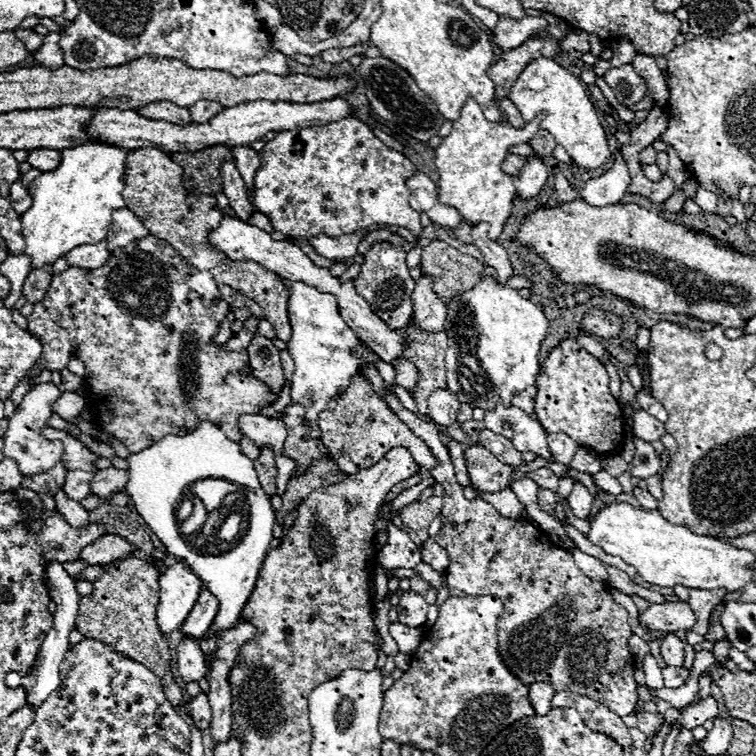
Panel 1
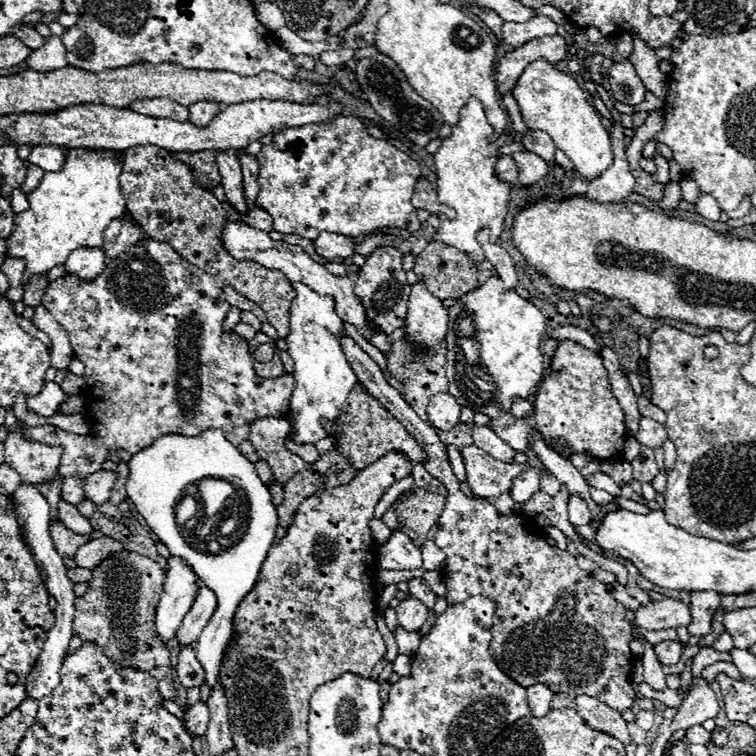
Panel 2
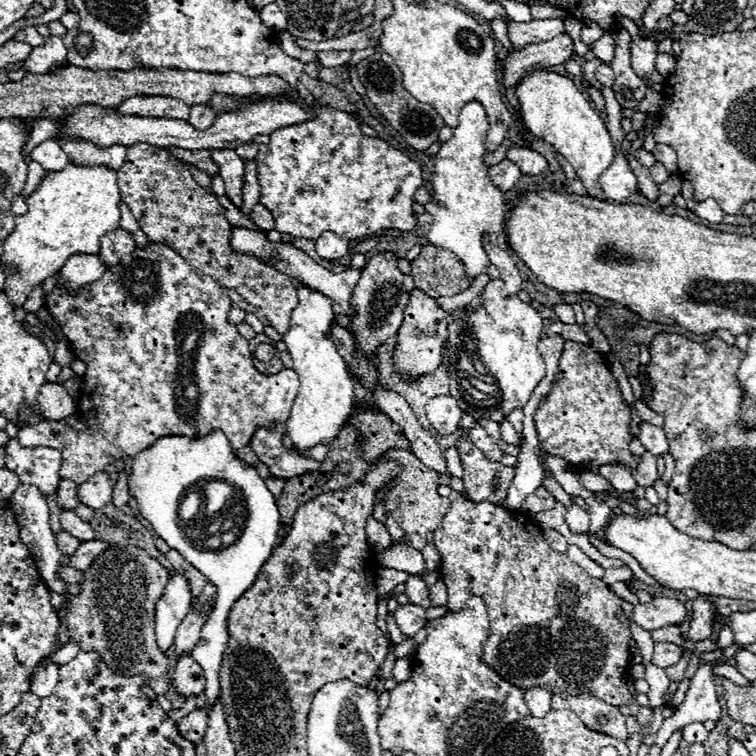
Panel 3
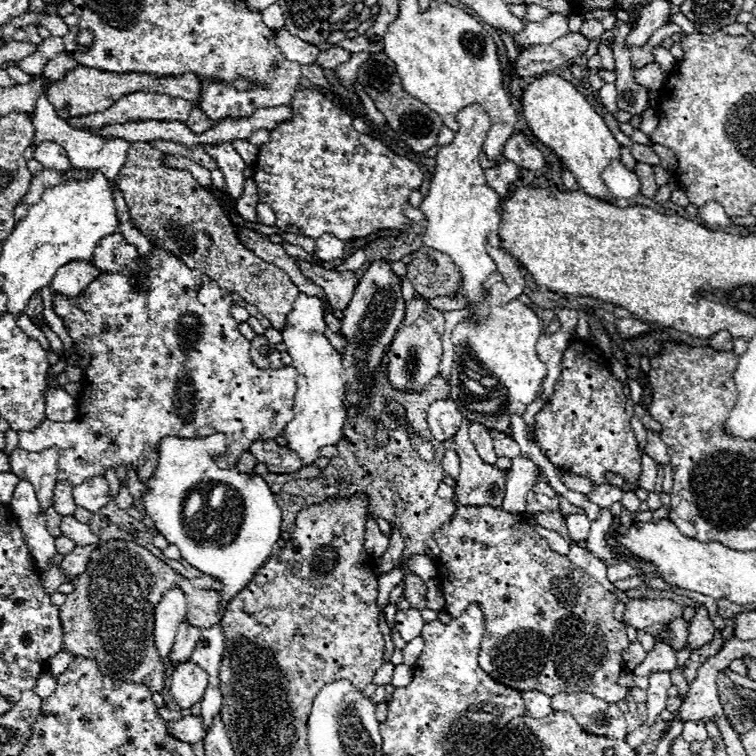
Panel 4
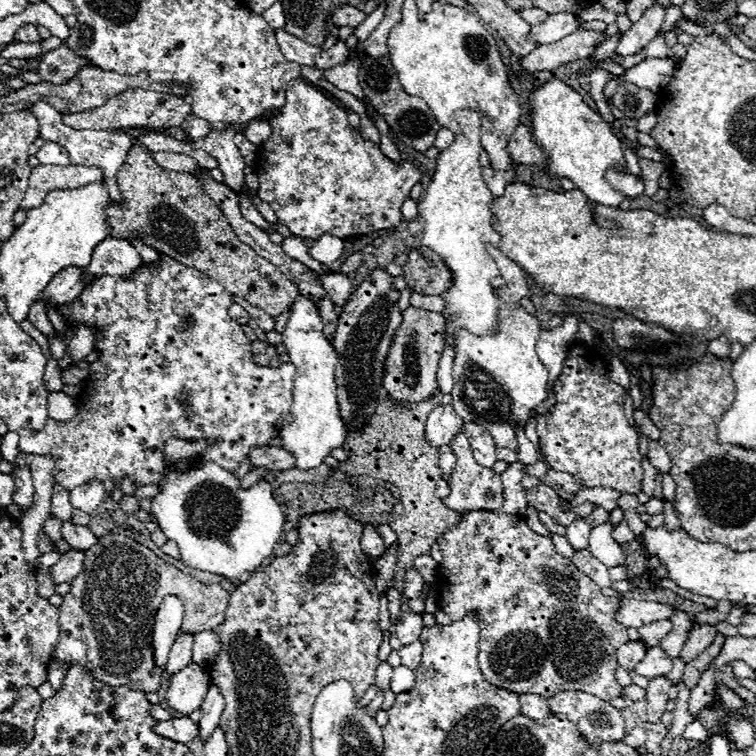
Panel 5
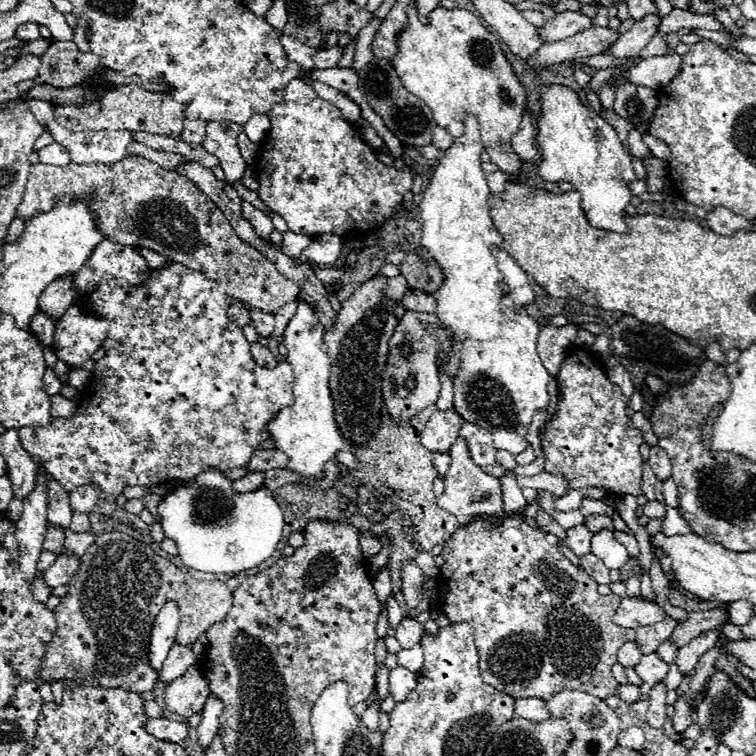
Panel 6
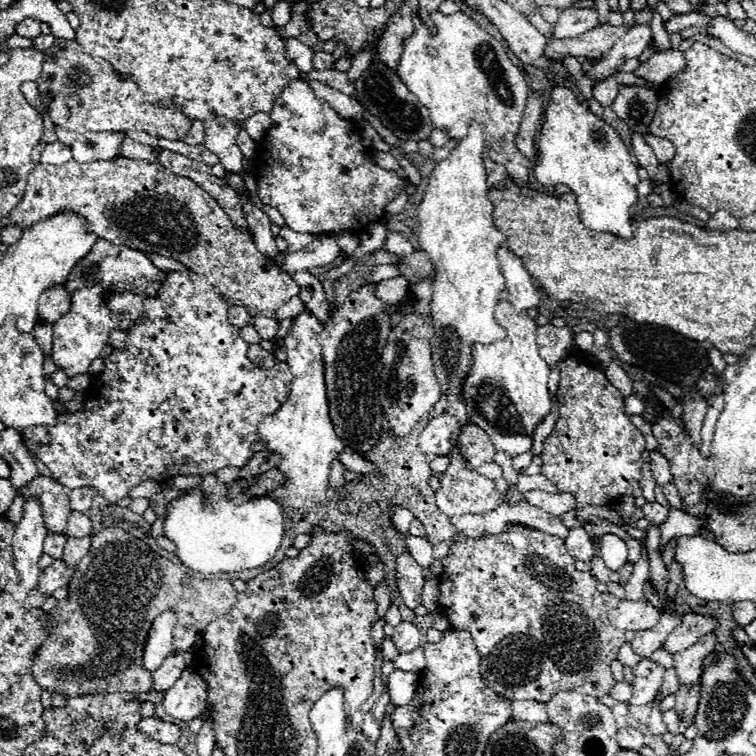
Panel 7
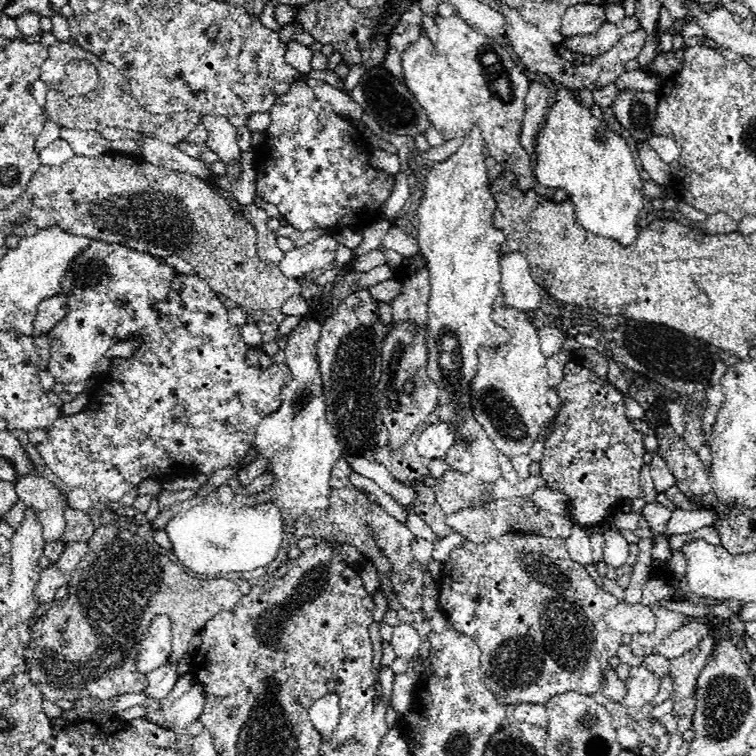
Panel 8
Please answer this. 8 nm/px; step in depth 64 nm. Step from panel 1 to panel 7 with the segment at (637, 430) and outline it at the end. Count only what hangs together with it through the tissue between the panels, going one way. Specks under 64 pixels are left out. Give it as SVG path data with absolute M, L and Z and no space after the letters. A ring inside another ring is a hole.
M652 450L652 452L650 452L650 458L652 458L652 462L650 462L650 466L652 466L652 476L654 476L656 484L664 486L664 484L672 482L670 462L668 462L658 450Z

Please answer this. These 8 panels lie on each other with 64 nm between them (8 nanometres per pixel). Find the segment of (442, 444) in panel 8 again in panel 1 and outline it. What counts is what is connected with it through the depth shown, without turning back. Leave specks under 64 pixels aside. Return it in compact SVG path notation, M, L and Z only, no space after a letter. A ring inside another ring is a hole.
M436 390L428 398L428 416L434 420L434 424L440 426L456 424L458 410L460 410L460 402L450 390Z

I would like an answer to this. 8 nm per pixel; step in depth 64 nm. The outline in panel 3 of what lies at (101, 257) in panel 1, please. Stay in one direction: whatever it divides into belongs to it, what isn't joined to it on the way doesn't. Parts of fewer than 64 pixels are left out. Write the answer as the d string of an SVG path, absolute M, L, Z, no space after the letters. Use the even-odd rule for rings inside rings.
M76 254L74 258L68 258L68 262L60 268L58 284L68 292L72 292L84 284L98 280L104 272L106 272L106 266L98 260L98 254L92 254L92 256Z

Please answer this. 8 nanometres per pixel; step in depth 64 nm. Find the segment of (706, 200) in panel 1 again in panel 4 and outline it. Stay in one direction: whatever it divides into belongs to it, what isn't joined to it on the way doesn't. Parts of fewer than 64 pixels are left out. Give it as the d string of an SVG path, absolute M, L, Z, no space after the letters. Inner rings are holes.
M708 202L706 206L698 208L698 216L700 216L704 222L712 224L712 226L734 226L734 228L742 228L742 226L732 224L730 216L728 216L728 214L724 212L724 208L722 208L720 204L716 204L716 202Z

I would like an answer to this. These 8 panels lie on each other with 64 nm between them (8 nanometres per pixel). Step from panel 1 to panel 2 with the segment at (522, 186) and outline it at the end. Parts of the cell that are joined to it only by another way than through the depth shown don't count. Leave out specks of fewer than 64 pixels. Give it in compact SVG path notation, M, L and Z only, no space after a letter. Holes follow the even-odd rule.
M514 152L512 154L514 162L518 164L518 170L520 170L520 176L518 176L518 184L524 184L524 186L530 186L530 184L536 184L538 180L542 180L548 172L548 164L544 158L540 158L538 154L532 154L532 152Z

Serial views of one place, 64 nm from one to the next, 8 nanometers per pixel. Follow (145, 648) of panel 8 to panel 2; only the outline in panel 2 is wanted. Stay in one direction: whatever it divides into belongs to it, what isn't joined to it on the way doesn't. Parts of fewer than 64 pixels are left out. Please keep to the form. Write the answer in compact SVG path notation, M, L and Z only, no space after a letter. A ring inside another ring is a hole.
M168 556L164 592L156 610L156 632L164 644L176 636L184 616L196 600L196 576L178 556Z

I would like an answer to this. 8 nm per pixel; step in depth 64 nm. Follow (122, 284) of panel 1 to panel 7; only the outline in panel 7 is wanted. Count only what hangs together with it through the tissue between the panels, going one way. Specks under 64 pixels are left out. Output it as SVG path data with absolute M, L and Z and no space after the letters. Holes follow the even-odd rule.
M186 272L186 274L174 274L172 278L168 276L168 280L162 284L160 288L160 294L156 298L142 298L142 296L136 296L136 294L114 294L106 300L108 308L112 314L130 314L130 302L140 302L138 304L138 314L144 314L148 316L148 320L144 320L140 326L132 326L124 332L118 332L118 330L112 330L110 332L110 346L116 348L112 356L104 358L104 370L92 378L92 397L86 398L84 402L84 408L76 414L60 414L56 424L52 426L44 426L44 428L26 428L22 430L22 440L26 442L26 448L32 450L46 466L48 470L52 472L54 480L60 482L62 486L74 490L74 488L82 488L82 486L88 486L92 488L96 494L100 494L102 498L106 498L108 502L116 504L118 500L122 500L124 496L128 496L128 492L138 486L140 482L144 480L154 480L154 482L164 482L166 478L172 478L172 476L192 476L192 474L200 474L200 476L206 476L206 474L212 474L216 470L222 470L226 466L236 466L236 468L242 468L250 458L252 458L252 446L258 442L258 424L274 414L288 398L288 392L290 392L290 382L292 382L292 372L290 368L286 366L286 362L278 362L274 368L270 370L262 370L262 368L256 368L246 352L248 352L248 344L242 340L240 336L240 328L238 326L232 326L228 322L228 316L226 316L226 310L228 310L228 304L224 302L222 294L212 288L208 282L204 284L204 278L194 274L194 272Z

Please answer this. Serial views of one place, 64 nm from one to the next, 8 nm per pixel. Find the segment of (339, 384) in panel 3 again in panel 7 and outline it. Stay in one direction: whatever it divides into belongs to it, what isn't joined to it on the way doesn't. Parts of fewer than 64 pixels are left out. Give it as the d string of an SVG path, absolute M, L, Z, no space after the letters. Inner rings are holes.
M304 310L300 316L294 318L294 324L288 336L284 338L284 348L288 356L286 364L294 374L294 380L290 384L290 396L276 414L260 422L258 434L260 442L266 446L268 452L282 456L280 466L276 466L284 474L282 486L292 494L312 498L316 504L326 504L330 464L338 458L344 446L338 440L328 416L324 362L322 362L322 348L318 344L320 332L322 322L310 310Z

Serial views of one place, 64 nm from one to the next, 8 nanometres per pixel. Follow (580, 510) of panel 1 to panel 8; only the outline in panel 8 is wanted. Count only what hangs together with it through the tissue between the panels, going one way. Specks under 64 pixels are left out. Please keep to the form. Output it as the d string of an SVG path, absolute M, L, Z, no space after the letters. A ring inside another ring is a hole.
M574 526L570 536L566 538L566 546L568 546L568 554L572 560L576 560L578 564L594 564L592 558L592 548L590 548L590 540L588 540L588 532L582 526Z

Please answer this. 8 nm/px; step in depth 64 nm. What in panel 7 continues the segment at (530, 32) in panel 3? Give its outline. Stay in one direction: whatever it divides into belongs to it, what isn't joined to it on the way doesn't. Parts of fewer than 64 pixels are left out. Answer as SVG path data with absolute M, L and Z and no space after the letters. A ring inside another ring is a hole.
M566 8L554 26L554 38L574 38L598 26L594 8Z

